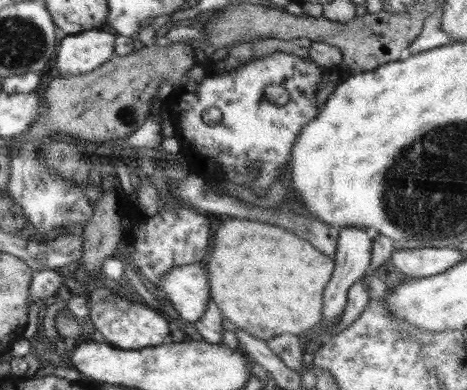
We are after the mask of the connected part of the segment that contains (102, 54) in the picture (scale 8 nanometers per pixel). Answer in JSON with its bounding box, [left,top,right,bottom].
[54,28,116,76]

